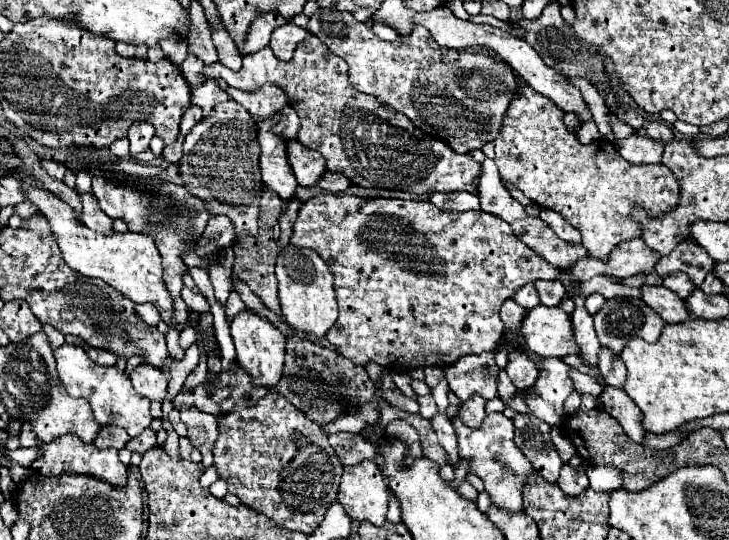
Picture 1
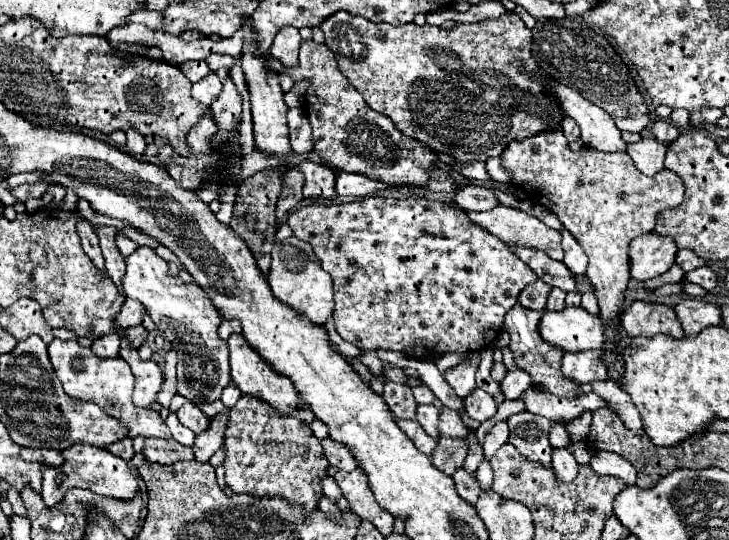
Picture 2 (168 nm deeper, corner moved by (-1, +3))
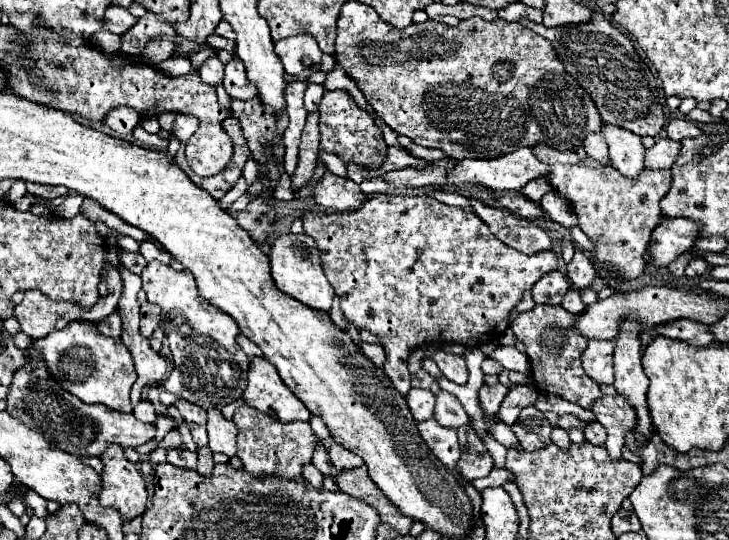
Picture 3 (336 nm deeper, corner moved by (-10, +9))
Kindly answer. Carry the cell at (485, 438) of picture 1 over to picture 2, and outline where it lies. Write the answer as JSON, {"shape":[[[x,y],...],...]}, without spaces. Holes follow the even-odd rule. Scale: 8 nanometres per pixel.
{"shape":[[[442,409],[440,411],[440,419],[438,419],[438,433],[440,437],[466,437],[468,435],[468,427],[462,423],[460,415],[452,409]]]}

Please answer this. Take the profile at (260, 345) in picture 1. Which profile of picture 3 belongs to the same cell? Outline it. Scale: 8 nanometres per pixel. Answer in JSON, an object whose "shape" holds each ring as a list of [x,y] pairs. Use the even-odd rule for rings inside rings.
{"shape":[[[253,357],[247,371],[247,389],[243,401],[279,421],[309,421],[311,413],[281,381],[277,369],[263,357]]]}

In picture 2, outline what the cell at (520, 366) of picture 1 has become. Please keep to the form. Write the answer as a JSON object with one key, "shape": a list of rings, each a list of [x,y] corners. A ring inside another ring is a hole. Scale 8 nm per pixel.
{"shape":[[[520,367],[508,371],[508,375],[500,383],[504,399],[518,399],[528,387],[530,387],[530,377],[526,377],[526,373]]]}

